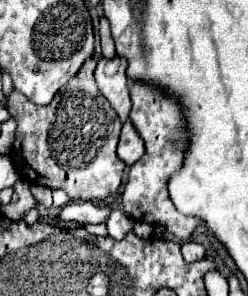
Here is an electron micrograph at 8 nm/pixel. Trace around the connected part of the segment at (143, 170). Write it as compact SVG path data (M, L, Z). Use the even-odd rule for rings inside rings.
M129 82L129 94L133 102L129 118L145 142L145 154L129 168L129 178L123 190L125 212L137 222L147 222L151 226L163 224L167 226L167 232L175 234L179 240L189 240L189 236L203 226L203 222L199 222L199 218L179 214L167 194L167 178L179 170L183 150L187 146L187 130L181 118L181 108L173 98L167 98L163 92L143 82Z

